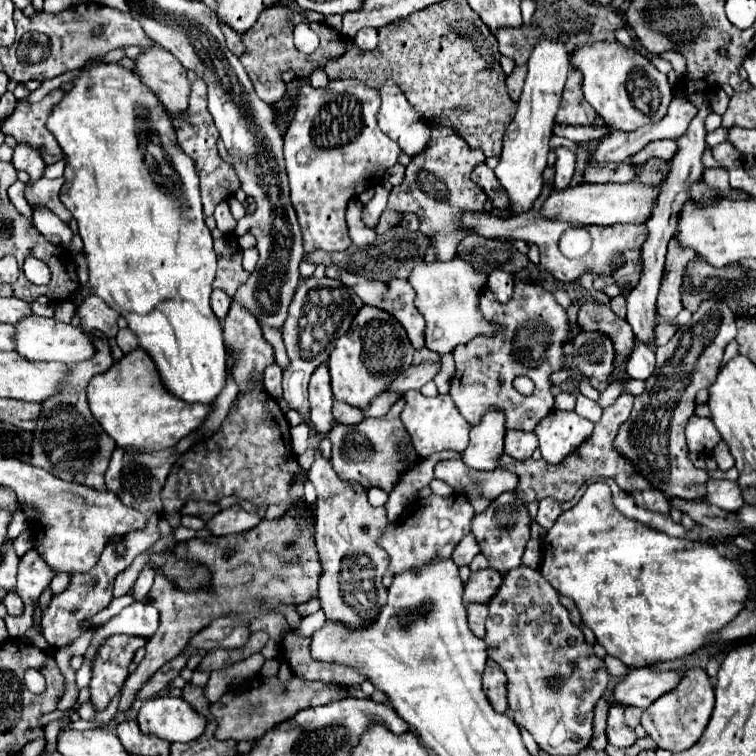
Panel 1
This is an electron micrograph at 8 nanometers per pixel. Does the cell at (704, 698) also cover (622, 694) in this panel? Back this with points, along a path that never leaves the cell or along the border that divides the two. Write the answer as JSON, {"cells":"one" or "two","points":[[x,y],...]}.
{"cells":"two","points":[[644,710],[651,706],[652,702],[655,702],[660,696],[670,693],[670,690],[675,689],[679,685],[681,673]]}

